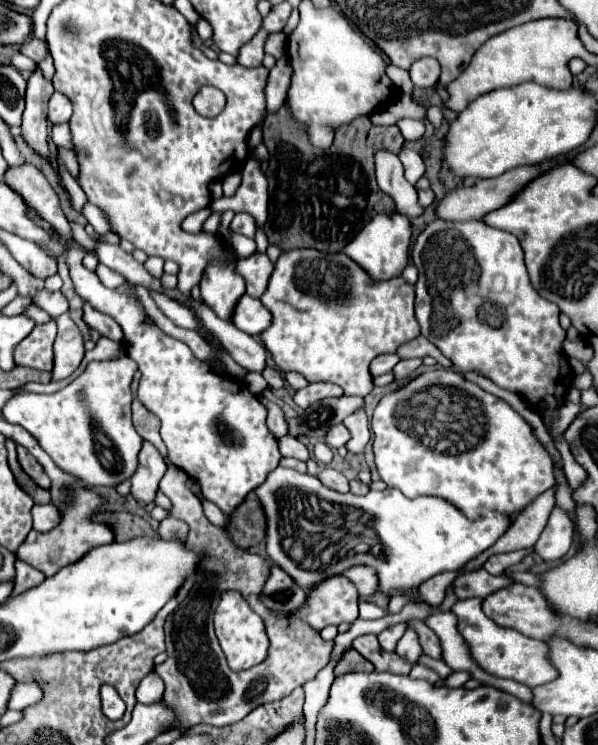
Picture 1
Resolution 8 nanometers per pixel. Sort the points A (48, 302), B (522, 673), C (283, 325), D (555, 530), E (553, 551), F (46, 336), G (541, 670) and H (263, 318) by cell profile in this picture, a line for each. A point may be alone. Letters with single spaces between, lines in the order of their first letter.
A
B G
C
D E
F
H

